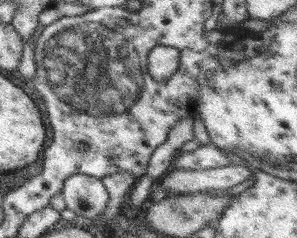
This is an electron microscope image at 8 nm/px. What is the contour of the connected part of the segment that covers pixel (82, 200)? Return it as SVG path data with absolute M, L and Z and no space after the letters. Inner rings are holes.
M75 172L65 179L61 193L66 208L91 220L104 211L109 200L107 189L100 179Z

